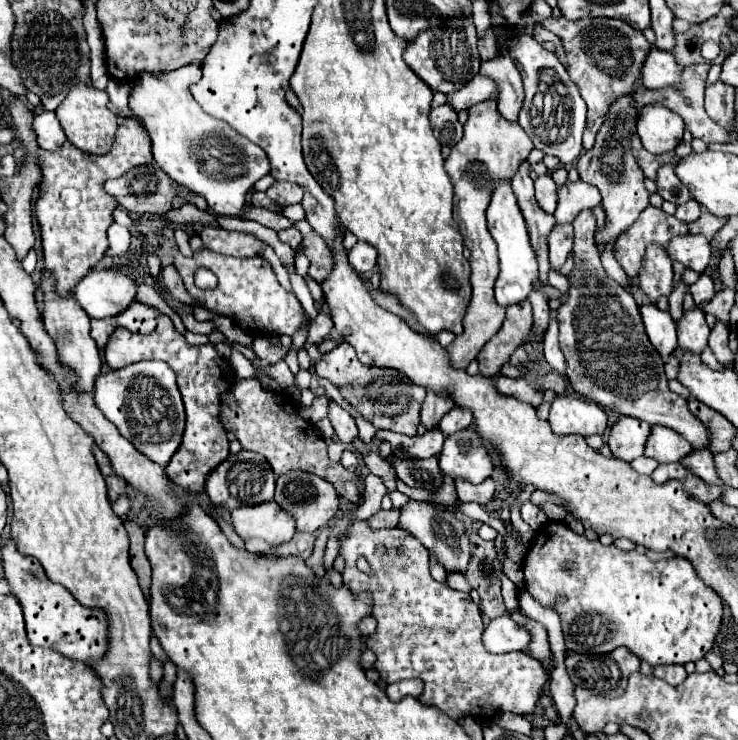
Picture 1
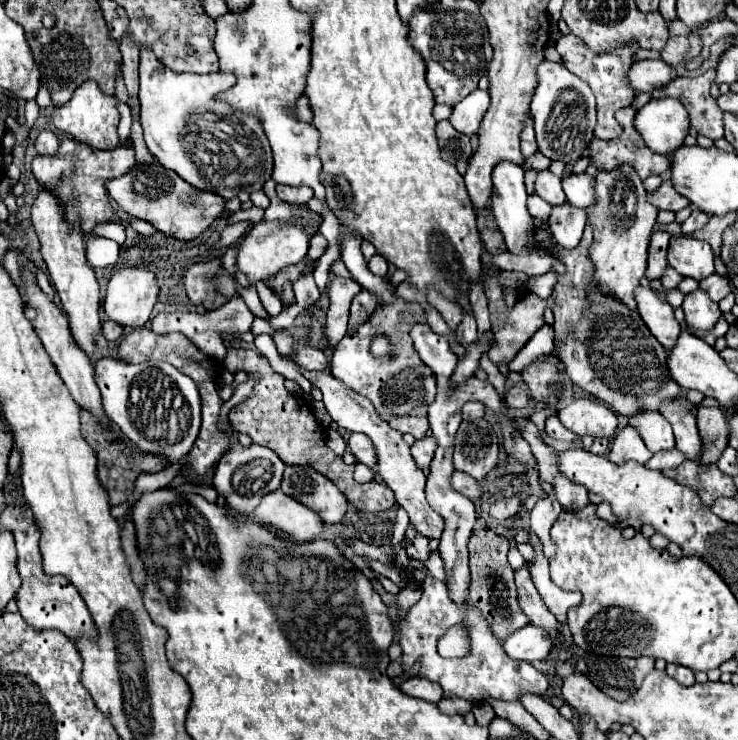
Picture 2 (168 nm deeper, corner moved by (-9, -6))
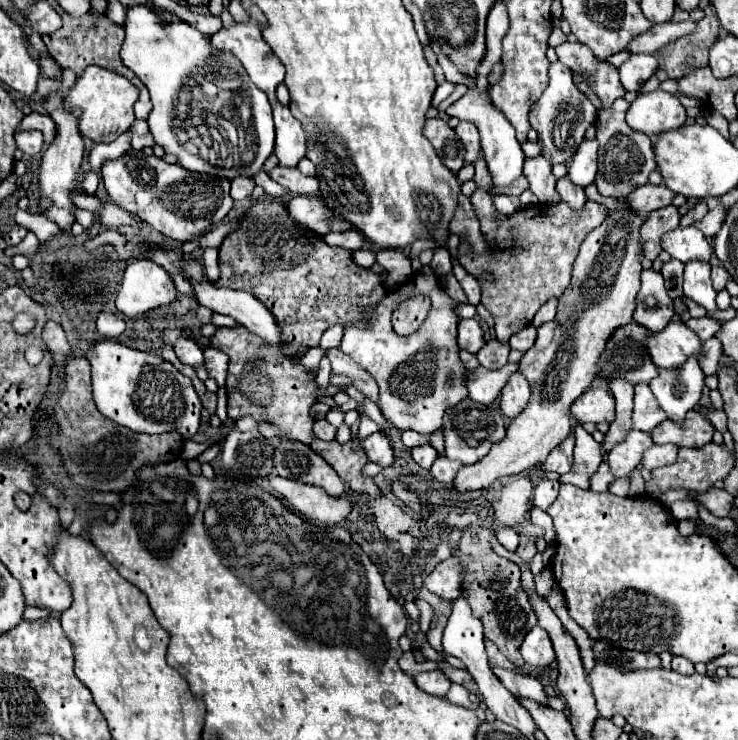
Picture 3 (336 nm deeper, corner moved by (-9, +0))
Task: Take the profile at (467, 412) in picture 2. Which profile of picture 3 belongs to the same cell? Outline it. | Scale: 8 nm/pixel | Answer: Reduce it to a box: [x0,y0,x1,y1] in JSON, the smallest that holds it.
[467,363,519,405]

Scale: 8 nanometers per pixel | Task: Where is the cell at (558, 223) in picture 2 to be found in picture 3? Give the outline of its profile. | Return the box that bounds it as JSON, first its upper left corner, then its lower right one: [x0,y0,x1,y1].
[557,175,587,209]

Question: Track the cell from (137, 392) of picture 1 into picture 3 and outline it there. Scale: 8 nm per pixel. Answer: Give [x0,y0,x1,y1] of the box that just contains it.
[85,339,201,439]

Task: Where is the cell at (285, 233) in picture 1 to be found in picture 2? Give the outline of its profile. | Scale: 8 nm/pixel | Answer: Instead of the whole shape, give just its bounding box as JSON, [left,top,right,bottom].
[307,235,327,259]

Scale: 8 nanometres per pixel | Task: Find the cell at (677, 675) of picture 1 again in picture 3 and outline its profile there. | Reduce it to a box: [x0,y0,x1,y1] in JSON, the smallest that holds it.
[673,657,695,675]

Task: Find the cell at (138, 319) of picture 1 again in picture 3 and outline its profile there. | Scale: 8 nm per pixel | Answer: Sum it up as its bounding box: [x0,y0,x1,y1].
[289,195,333,235]

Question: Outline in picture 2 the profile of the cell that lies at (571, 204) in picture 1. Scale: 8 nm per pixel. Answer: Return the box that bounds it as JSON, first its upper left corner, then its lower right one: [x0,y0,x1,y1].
[563,173,595,209]

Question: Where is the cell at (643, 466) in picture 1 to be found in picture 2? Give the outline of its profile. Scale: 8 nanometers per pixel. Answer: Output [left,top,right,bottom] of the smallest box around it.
[647,449,683,471]

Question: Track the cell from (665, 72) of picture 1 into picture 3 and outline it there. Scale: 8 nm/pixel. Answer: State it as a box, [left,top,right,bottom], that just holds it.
[617,55,657,91]

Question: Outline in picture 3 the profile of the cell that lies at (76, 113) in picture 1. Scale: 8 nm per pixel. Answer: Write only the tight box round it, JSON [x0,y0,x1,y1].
[65,67,139,143]

